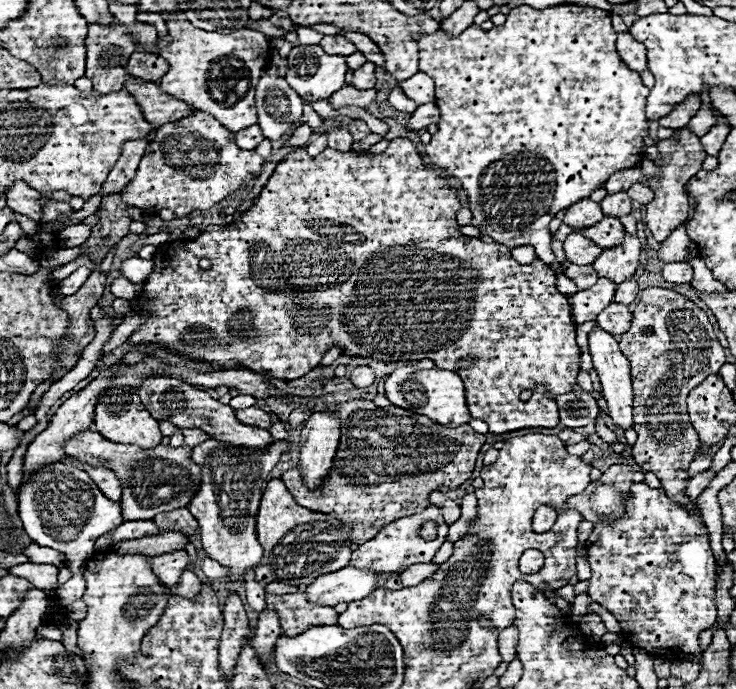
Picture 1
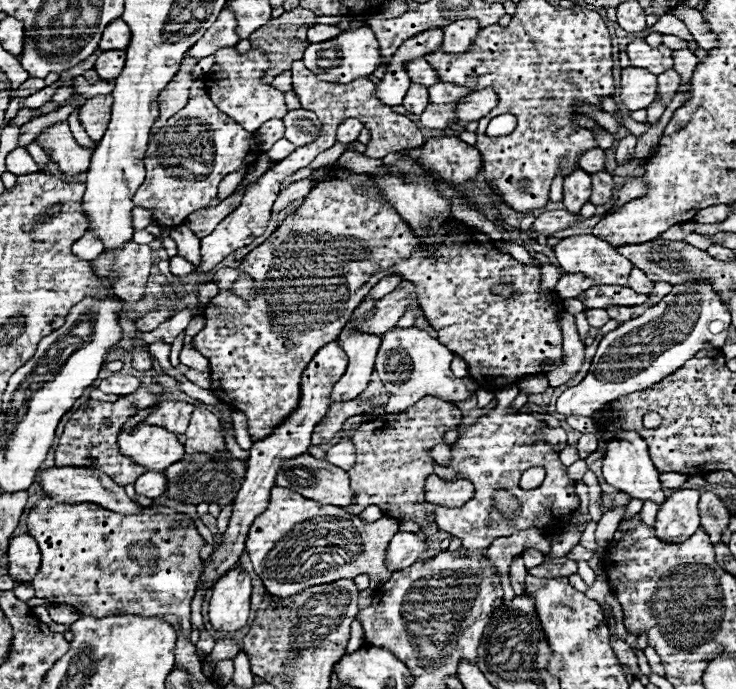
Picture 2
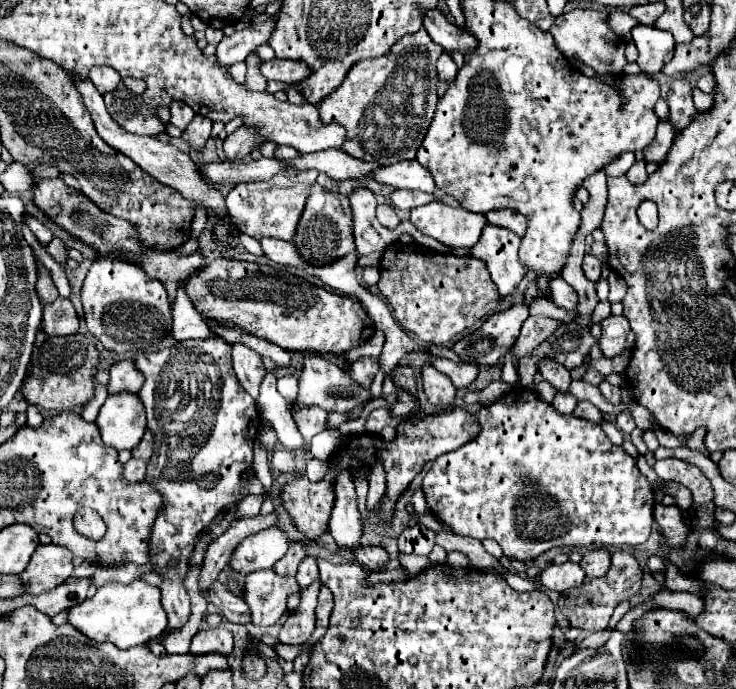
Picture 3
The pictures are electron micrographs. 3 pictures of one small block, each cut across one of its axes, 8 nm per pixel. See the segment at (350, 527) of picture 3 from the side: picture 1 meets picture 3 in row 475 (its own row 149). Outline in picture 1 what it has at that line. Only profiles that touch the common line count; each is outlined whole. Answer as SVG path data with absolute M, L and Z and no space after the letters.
M334 128L328 134L328 146L330 148L342 148L344 152L352 148L352 134L346 128Z

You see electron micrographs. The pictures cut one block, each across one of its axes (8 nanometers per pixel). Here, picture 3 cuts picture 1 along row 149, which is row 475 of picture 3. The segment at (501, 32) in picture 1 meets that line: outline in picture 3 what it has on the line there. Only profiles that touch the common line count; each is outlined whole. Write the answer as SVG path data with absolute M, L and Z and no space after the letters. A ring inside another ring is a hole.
M514 390L514 392L498 398L494 404L482 406L482 410L478 412L478 424L480 424L480 434L476 438L472 438L468 444L460 446L458 450L436 458L432 468L426 472L424 484L422 484L430 512L436 518L440 518L442 522L446 522L456 534L478 538L478 540L492 538L500 544L500 548L506 556L518 558L522 562L534 560L536 556L548 552L552 548L558 548L558 546L614 546L614 548L622 548L622 546L640 546L648 540L650 530L652 530L652 520L654 520L652 486L650 486L648 478L642 478L640 470L636 468L634 458L628 456L628 452L624 452L622 446L612 444L598 424L584 420L584 418L576 418L572 414L556 412L554 406L542 402L534 390ZM522 502L526 502L526 510L516 512Z

